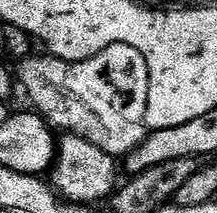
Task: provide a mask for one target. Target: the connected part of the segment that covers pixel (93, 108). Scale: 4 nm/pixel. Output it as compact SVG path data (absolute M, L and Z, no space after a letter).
M34 53L30 58L21 60L17 64L18 71L16 67L16 79L21 90L23 87L30 98L29 106L41 115L51 128L68 135L84 137L84 141L92 141L96 149L104 149L104 153L115 157L131 155L147 139L146 106L150 74L148 61L144 61L144 53L118 53L122 55L115 59L109 59L111 56L103 53L94 55L83 63L69 63L49 53L41 54Z

